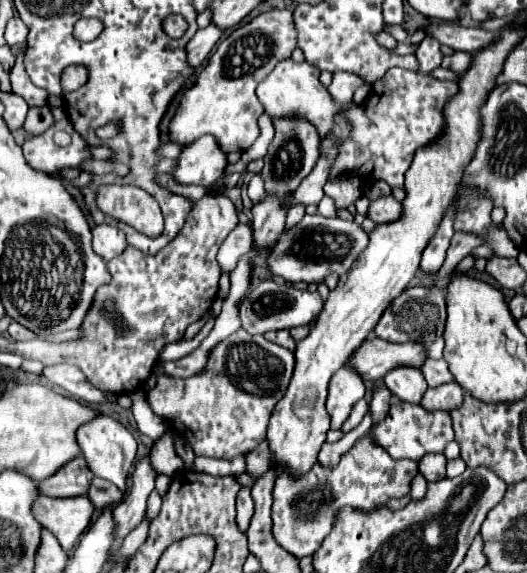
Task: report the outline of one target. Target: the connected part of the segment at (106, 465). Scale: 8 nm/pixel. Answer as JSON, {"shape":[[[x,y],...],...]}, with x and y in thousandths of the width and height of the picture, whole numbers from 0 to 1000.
{"shape":[[[186,724],[175,735],[159,738],[144,759],[148,759],[148,777],[156,784],[156,794],[163,798],[175,825],[182,832],[194,832],[194,836],[216,843],[228,857],[235,857],[239,836],[258,805],[258,784],[262,784],[262,773],[250,763],[250,756],[228,735],[201,728],[201,724]]]}

